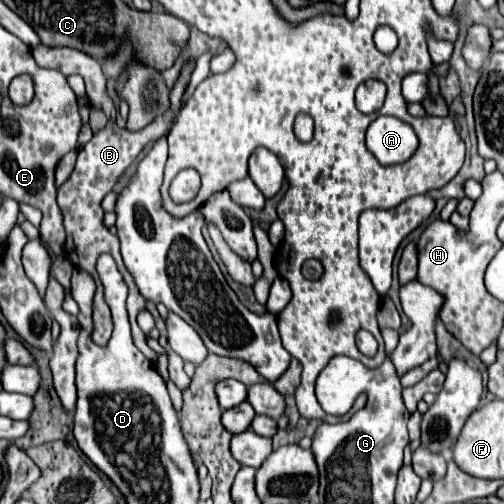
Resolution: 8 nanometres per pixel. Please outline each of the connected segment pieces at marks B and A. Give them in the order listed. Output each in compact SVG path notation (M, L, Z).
M188 59L170 91L170 109L156 117L150 125L146 125L144 129L132 133L128 129L118 129L112 121L108 123L106 129L102 129L100 133L96 133L84 147L78 149L78 161L76 161L76 167L72 171L72 175L68 177L68 181L64 181L60 187L58 187L58 205L64 213L64 227L66 227L66 235L68 235L68 241L66 241L66 257L68 261L74 265L74 267L80 267L82 271L90 273L94 277L96 283L96 292L93 299L93 311L92 321L94 321L94 331L92 331L92 341L96 345L106 345L108 343L108 337L111 336L113 330L113 322L111 319L110 309L104 301L104 288L100 281L99 275L96 270L96 263L98 257L102 253L110 253L114 257L114 261L118 263L118 269L128 285L128 297L126 301L126 308L129 315L132 335L134 339L138 341L138 349L152 361L152 365L158 363L158 353L152 351L146 343L146 333L138 327L136 323L136 315L140 311L146 309L146 299L140 295L140 291L136 289L130 273L126 271L124 263L122 263L122 257L120 257L120 239L116 235L112 235L108 231L108 227L104 225L104 209L102 209L102 199L114 189L114 185L118 183L118 179L124 175L124 171L130 167L130 163L140 155L140 151L148 145L148 143L154 143L156 139L162 139L168 135L168 131L172 129L172 125L176 123L176 117L180 115L182 111L182 97L184 97L184 91L188 87L188 81L190 81L190 75L194 71L196 63L192 59Z
M378 117L366 133L366 145L382 165L404 163L418 147L416 133L396 117Z

